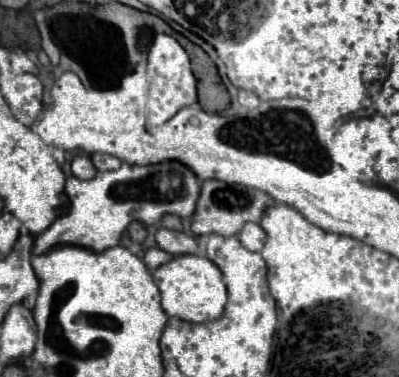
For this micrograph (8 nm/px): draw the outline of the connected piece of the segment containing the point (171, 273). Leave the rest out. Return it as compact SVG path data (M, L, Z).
M194 254L174 256L170 262L158 266L158 270L152 270L152 278L162 294L162 308L168 316L196 324L210 322L222 316L228 294L220 270L208 258Z

